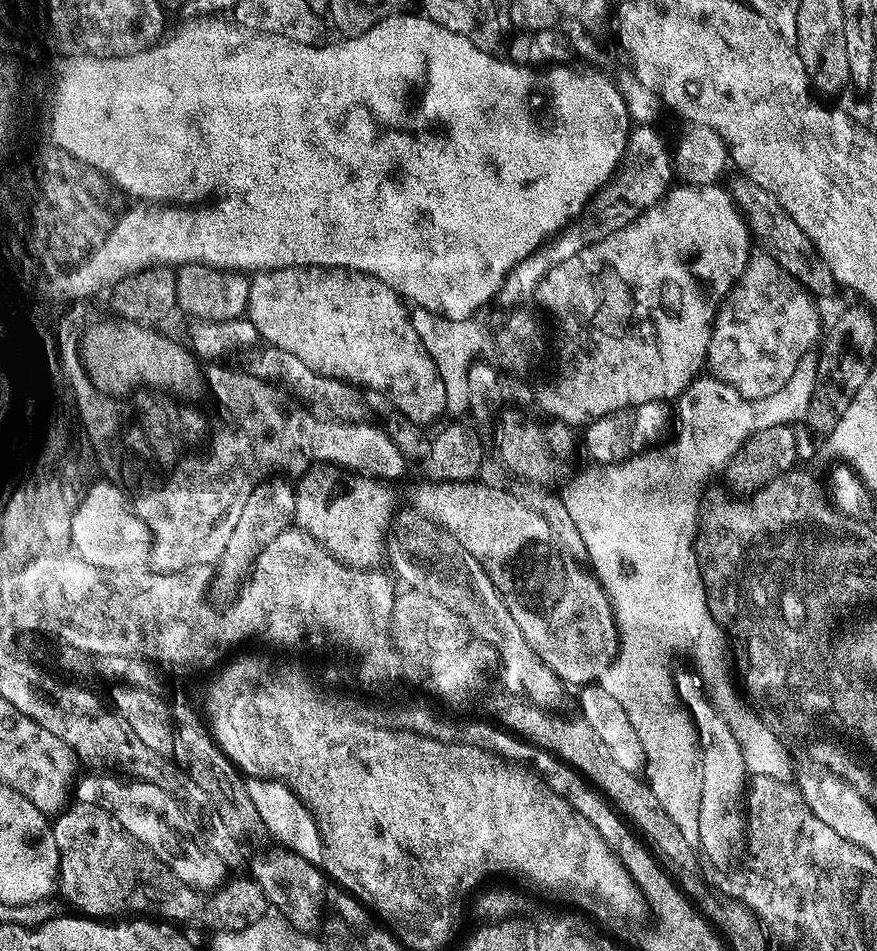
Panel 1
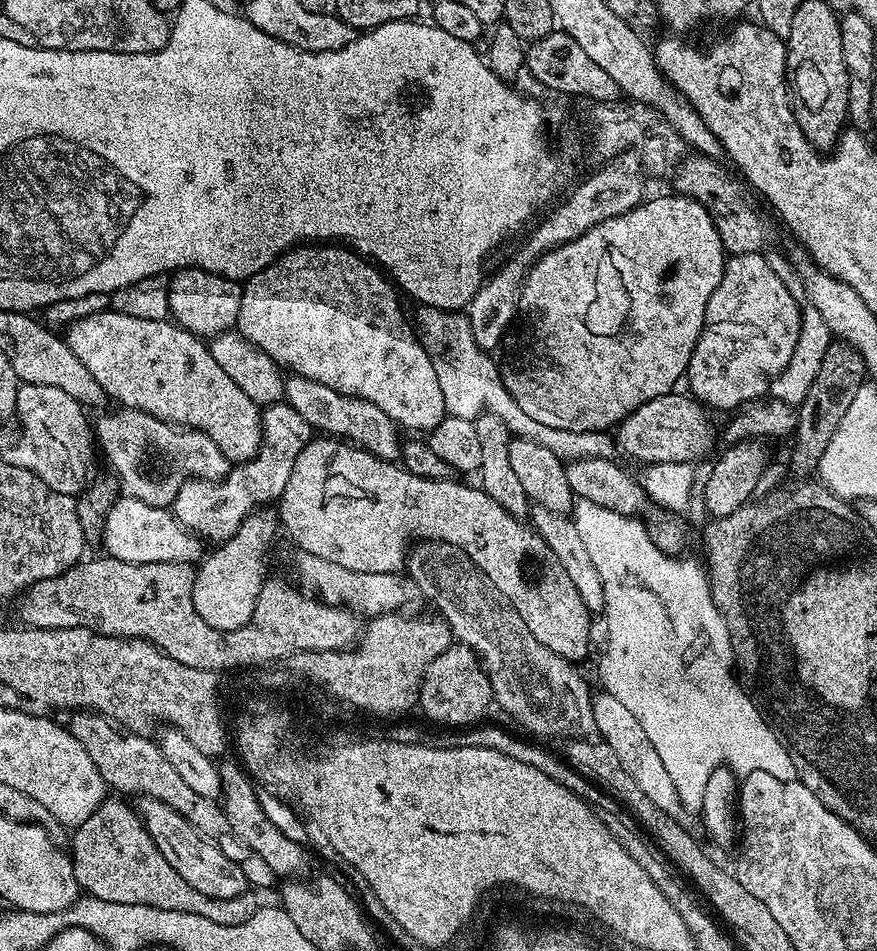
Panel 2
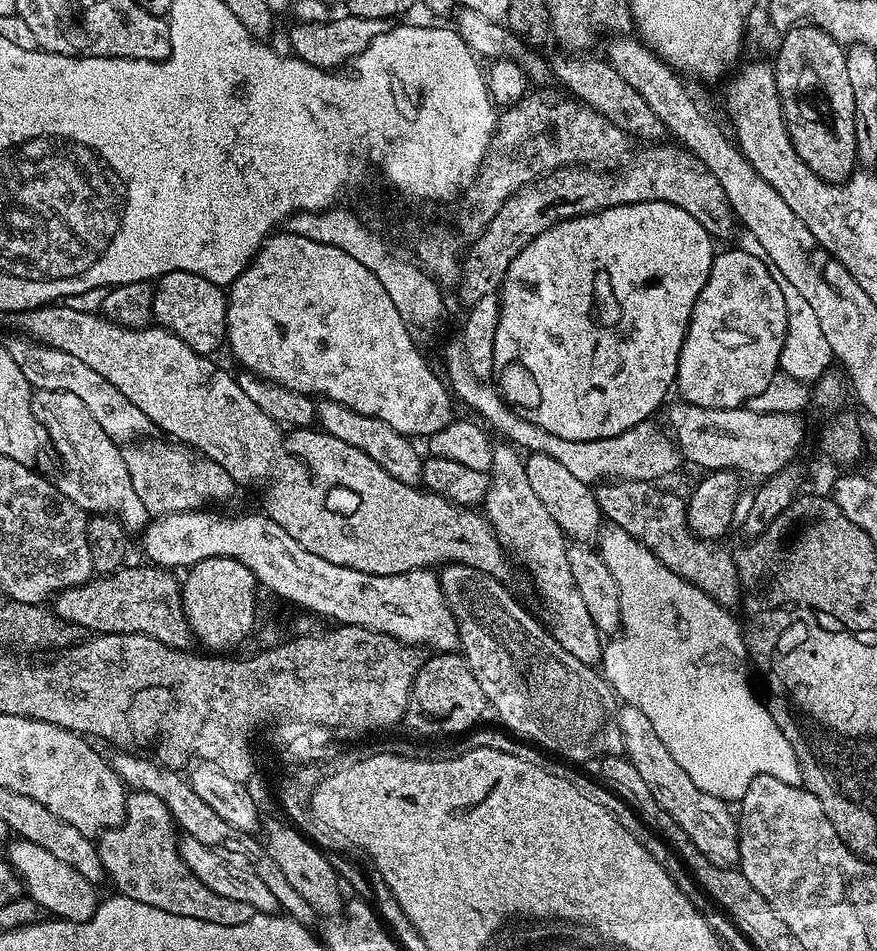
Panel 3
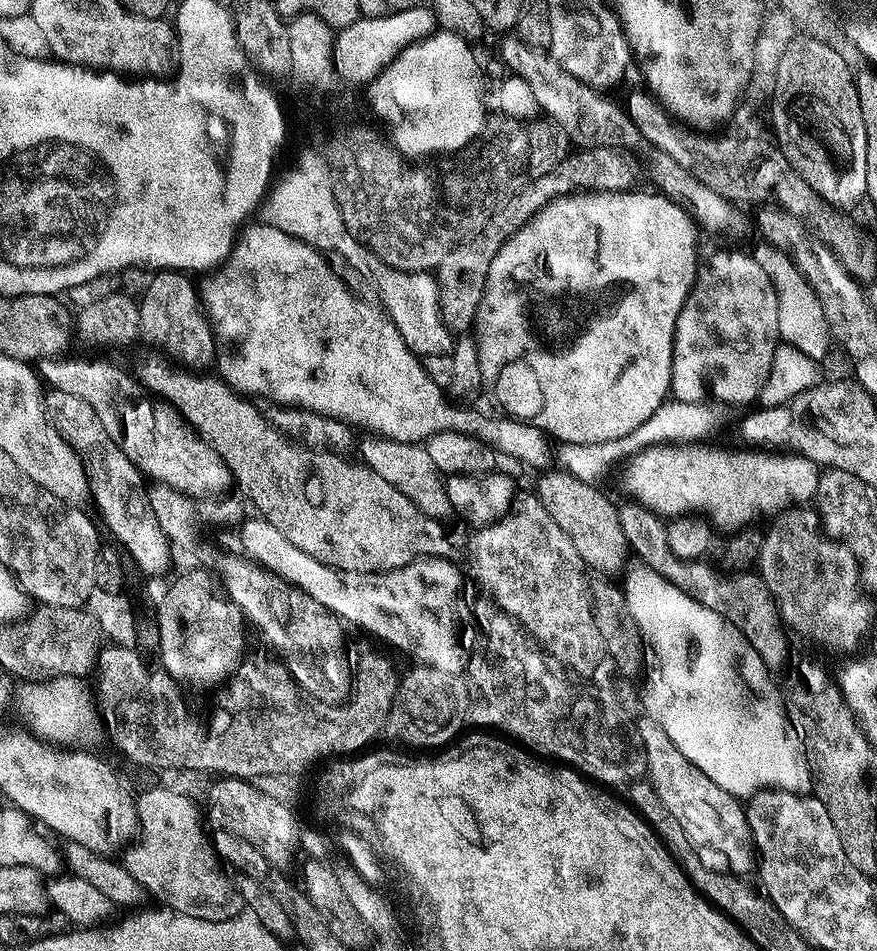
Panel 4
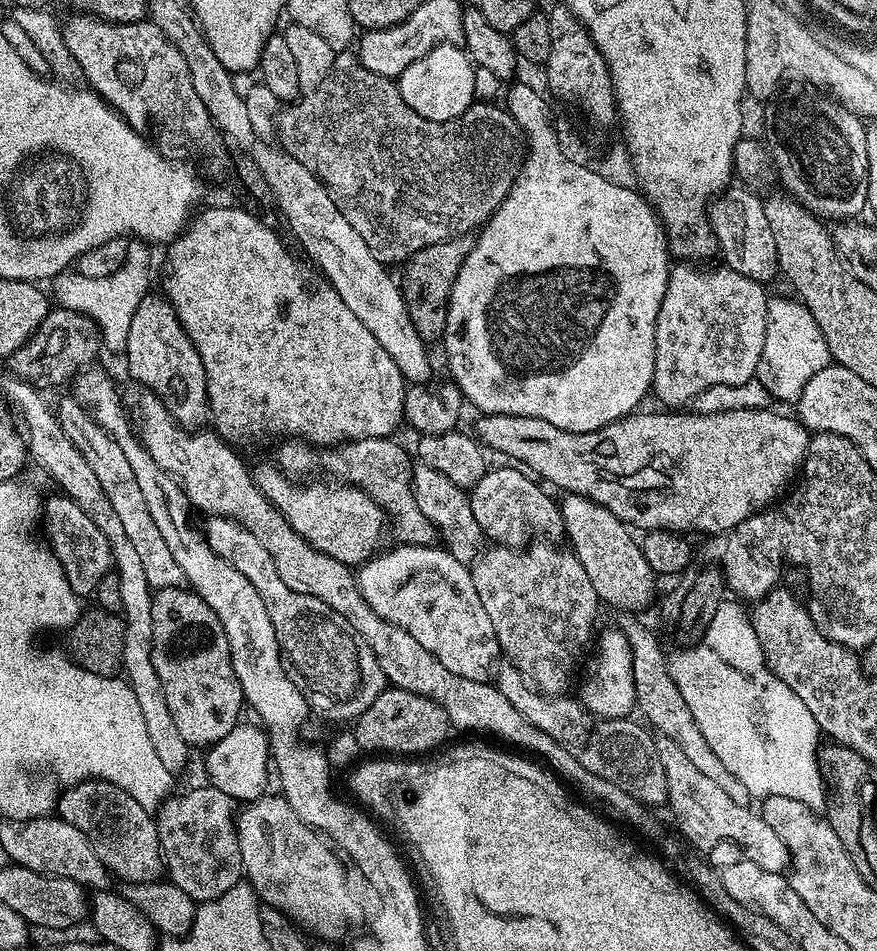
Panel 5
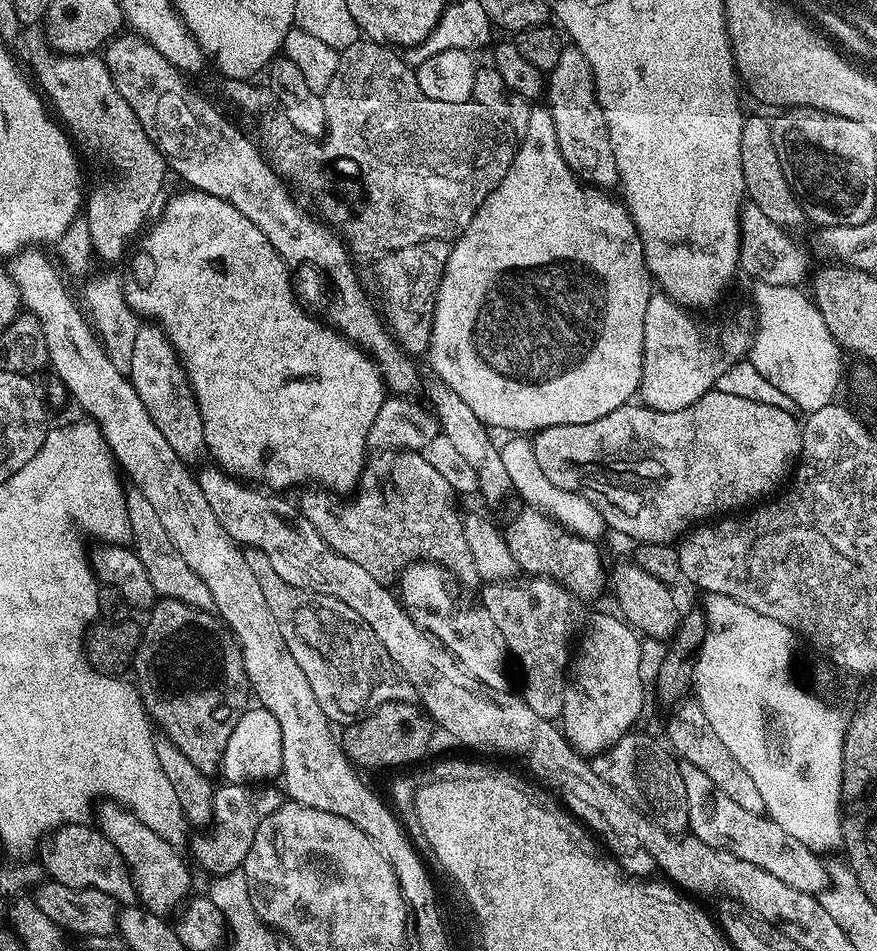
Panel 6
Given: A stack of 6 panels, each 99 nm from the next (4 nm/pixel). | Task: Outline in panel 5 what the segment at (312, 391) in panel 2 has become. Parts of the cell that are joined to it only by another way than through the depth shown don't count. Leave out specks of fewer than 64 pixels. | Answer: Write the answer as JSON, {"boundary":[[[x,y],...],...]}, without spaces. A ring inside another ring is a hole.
{"boundary":[[[417,465],[412,473],[412,495],[418,503],[418,508],[435,525],[444,546],[452,553],[458,562],[471,565],[480,556],[485,543],[485,536],[472,511],[467,491],[443,477],[438,470],[424,465]]]}

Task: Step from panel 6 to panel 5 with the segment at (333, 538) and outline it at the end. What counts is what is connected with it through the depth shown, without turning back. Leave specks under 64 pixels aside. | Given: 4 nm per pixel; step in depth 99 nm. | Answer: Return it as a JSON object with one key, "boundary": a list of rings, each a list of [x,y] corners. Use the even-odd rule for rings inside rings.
{"boundary":[[[288,438],[276,452],[275,463],[281,472],[289,478],[308,476],[311,472],[329,472],[329,477],[345,484],[361,488],[366,494],[378,502],[384,509],[384,515],[390,521],[390,532],[397,536],[400,544],[435,545],[438,531],[435,525],[426,518],[418,508],[412,495],[412,473],[414,460],[396,438],[366,438],[365,440],[349,440],[347,444],[335,446],[317,446],[299,438]]]}

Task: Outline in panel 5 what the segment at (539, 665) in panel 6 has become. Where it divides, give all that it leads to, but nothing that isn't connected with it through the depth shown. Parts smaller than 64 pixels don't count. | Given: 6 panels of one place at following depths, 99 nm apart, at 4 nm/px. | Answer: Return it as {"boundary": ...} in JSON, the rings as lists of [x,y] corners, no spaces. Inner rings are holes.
{"boundary":[[[536,542],[531,543],[523,549],[505,548],[503,546],[492,546],[485,549],[471,565],[472,577],[474,578],[474,590],[478,593],[478,598],[481,599],[482,606],[486,609],[486,614],[489,615],[490,622],[494,625],[495,636],[498,638],[501,653],[515,665],[517,669],[528,679],[537,691],[543,692],[545,695],[557,696],[563,695],[569,688],[570,674],[584,648],[588,642],[591,643],[594,633],[594,624],[598,616],[598,607],[600,601],[597,598],[597,591],[591,585],[590,578],[587,577],[586,570],[582,564],[578,562],[578,558],[574,555],[571,549],[562,549],[554,546],[552,542]]]}

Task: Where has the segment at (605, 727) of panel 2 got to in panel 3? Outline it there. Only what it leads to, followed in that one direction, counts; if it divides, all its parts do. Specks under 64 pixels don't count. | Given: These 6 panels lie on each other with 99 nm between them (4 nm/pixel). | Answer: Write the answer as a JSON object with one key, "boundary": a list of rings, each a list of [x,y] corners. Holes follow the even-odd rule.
{"boundary":[[[621,707],[621,712],[615,713],[614,719],[620,728],[622,742],[624,743],[623,755],[627,757],[646,786],[650,786],[650,794],[659,802],[660,808],[666,810],[686,830],[690,842],[723,868],[739,865],[740,862],[740,838],[738,835],[738,820],[735,815],[728,813],[729,805],[718,796],[711,796],[694,786],[690,782],[690,776],[678,762],[674,762],[674,756],[670,750],[666,750],[665,743],[654,734],[654,726],[646,714],[637,708]]]}

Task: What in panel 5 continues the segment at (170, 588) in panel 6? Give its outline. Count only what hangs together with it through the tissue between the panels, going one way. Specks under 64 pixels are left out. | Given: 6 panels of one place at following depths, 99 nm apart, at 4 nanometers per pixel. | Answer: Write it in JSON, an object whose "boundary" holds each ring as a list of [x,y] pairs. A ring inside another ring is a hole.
{"boundary":[[[68,398],[60,405],[55,405],[54,411],[62,434],[70,438],[70,442],[80,451],[82,458],[86,458],[90,470],[94,470],[94,478],[98,478],[110,506],[114,506],[114,514],[118,514],[118,519],[122,521],[122,527],[126,529],[130,543],[138,549],[142,571],[146,573],[146,582],[153,590],[185,587],[182,566],[174,562],[174,554],[170,554],[166,538],[162,538],[162,533],[150,515],[142,489],[134,479],[134,469],[131,468],[130,462],[126,462],[126,454],[122,454],[122,446],[118,446],[118,442],[114,442],[114,438],[110,438],[110,434],[106,434],[102,426],[98,426],[98,422],[75,398]]]}

